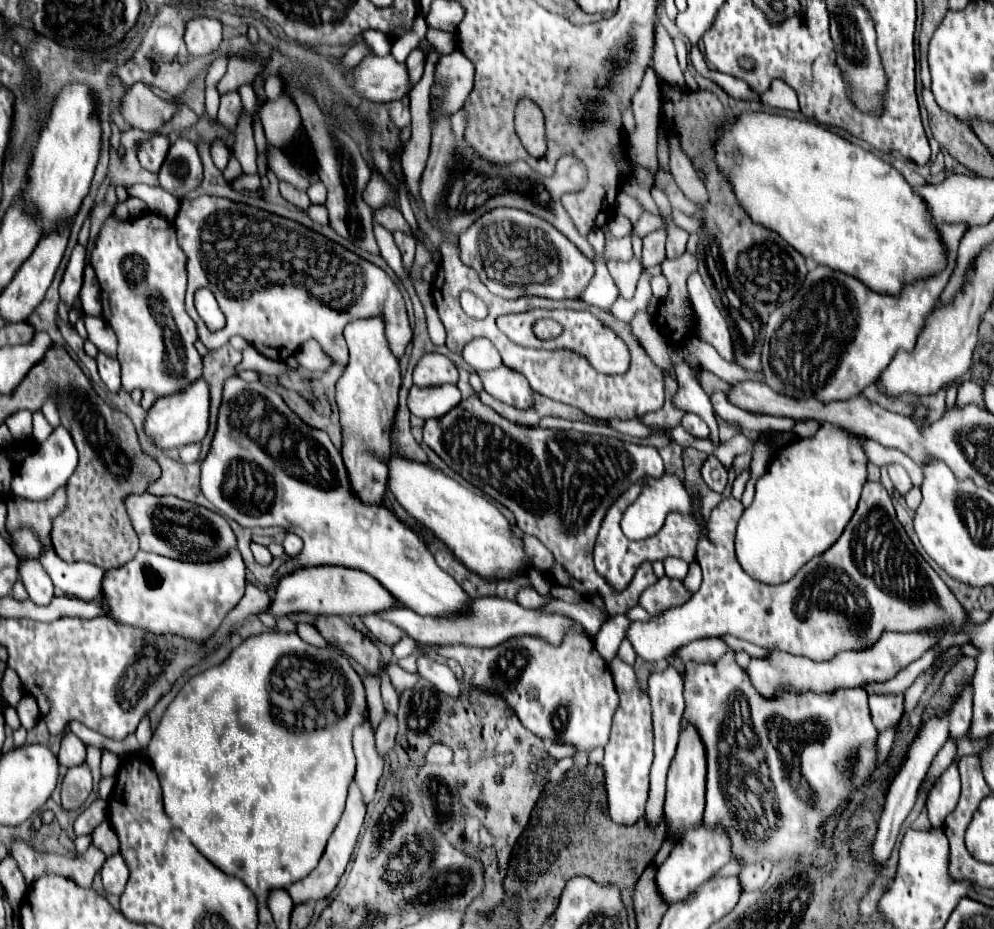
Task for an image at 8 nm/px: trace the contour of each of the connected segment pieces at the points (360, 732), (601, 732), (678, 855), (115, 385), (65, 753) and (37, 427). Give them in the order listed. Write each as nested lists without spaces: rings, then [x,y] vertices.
[[[368,712],[364,714],[364,722],[358,724],[354,730],[354,754],[358,760],[354,778],[358,780],[358,786],[362,788],[364,800],[368,804],[376,794],[376,786],[378,786],[378,780],[382,776],[382,766],[384,766],[384,760],[376,750],[374,730],[372,730]]]
[[[570,630],[560,646],[546,644],[540,636],[518,636],[482,650],[468,646],[442,646],[426,648],[424,652],[428,650],[454,658],[460,666],[464,664],[464,686],[506,696],[506,702],[532,734],[554,738],[588,752],[608,742],[612,716],[618,708],[618,692],[608,664],[586,634]]]
[[[700,822],[698,826],[690,828],[684,834],[684,838],[672,850],[672,854],[658,868],[656,882],[658,882],[658,890],[662,892],[662,898],[666,900],[668,906],[682,900],[682,896],[688,896],[690,892],[694,892],[694,888],[698,888],[706,880],[710,880],[712,878],[710,874],[716,874],[722,866],[726,866],[732,860],[732,856],[734,856],[732,842],[730,842],[726,830],[720,824],[716,828],[708,828],[704,822]]]
[[[98,352],[96,356],[98,360],[98,372],[102,382],[108,386],[110,392],[118,392],[120,390],[120,364],[116,356],[108,356],[104,352]]]
[[[66,732],[62,736],[62,746],[60,746],[58,758],[64,768],[80,766],[86,760],[86,746],[82,744],[82,740],[78,736],[74,736],[72,732]]]
[[[34,412],[34,434],[32,434],[32,440],[36,444],[42,444],[42,440],[46,440],[46,436],[50,436],[50,432],[52,432],[52,426],[46,422],[42,412]]]

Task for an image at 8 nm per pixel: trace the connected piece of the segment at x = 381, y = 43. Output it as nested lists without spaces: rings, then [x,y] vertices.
[[[370,30],[370,32],[364,32],[362,34],[362,40],[372,48],[372,52],[376,56],[388,56],[390,54],[392,42],[390,42],[390,38],[386,34],[376,32],[376,30]]]

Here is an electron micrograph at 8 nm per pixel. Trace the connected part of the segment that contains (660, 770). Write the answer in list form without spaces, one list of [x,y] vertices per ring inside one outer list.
[[[672,666],[654,670],[650,674],[648,682],[650,682],[648,696],[652,700],[652,716],[654,716],[654,764],[652,764],[652,772],[650,772],[650,798],[648,798],[648,806],[646,806],[646,818],[650,820],[650,824],[654,824],[654,820],[662,818],[662,800],[666,794],[666,774],[670,768],[670,760],[674,758],[674,752],[676,752],[680,722],[682,722],[686,704],[684,704],[684,696],[682,696],[684,680]]]

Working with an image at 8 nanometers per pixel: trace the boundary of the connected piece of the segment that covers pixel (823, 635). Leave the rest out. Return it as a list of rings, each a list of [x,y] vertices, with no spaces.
[[[866,482],[858,510],[848,522],[846,530],[824,554],[806,562],[788,582],[784,584],[762,584],[748,576],[738,564],[732,538],[736,534],[736,524],[744,512],[742,502],[736,498],[726,498],[714,510],[706,522],[706,536],[698,542],[698,564],[702,568],[700,590],[682,606],[670,608],[662,616],[650,622],[632,622],[626,638],[634,644],[634,650],[646,662],[660,662],[676,648],[682,648],[690,640],[710,638],[710,636],[736,636],[748,640],[766,650],[788,652],[794,656],[806,656],[810,660],[830,660],[836,652],[858,650],[874,644],[884,630],[894,632],[914,632],[914,630],[934,630],[942,628],[956,632],[966,620],[966,610],[940,580],[940,576],[928,566],[928,562],[916,552],[908,534],[896,518],[892,498],[880,482]]]

